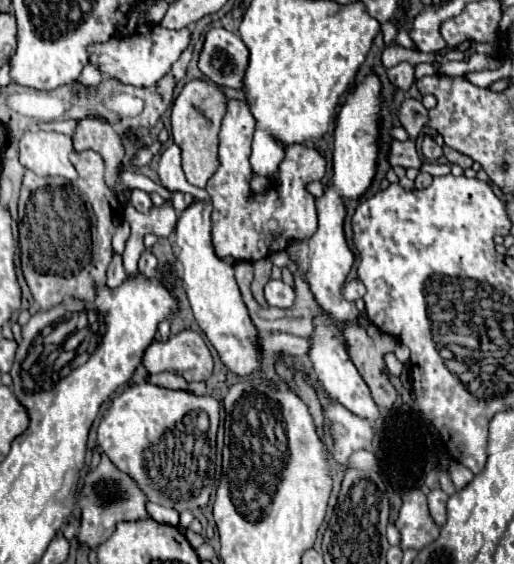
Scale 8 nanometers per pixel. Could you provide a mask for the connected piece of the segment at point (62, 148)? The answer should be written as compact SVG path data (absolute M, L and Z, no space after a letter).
M28 131L24 133L24 137L20 139L20 163L26 169L32 169L38 175L60 175L66 177L70 181L76 179L76 169L70 161L70 155L74 151L72 145L72 137L56 133L56 131Z

